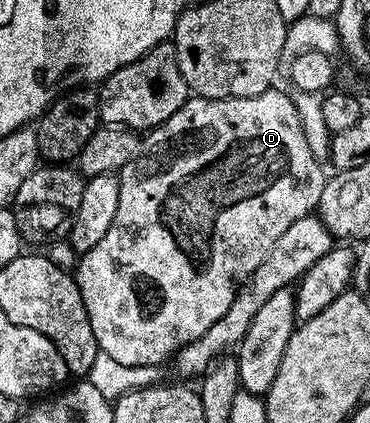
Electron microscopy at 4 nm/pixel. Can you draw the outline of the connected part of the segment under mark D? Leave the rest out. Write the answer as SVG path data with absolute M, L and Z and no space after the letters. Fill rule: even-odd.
M271 90L261 92L255 96L244 98L224 98L223 100L209 100L203 96L194 96L186 100L168 122L153 129L145 137L142 149L117 173L120 186L120 202L116 206L116 218L112 218L112 226L108 226L108 234L92 246L92 250L81 253L77 261L76 279L78 289L84 302L84 310L88 310L88 322L92 322L92 334L96 334L99 352L108 354L123 366L155 367L165 365L171 358L177 356L180 349L188 346L188 342L196 342L212 322L220 322L224 314L232 306L239 288L246 283L264 262L268 250L280 239L280 234L292 226L292 222L300 222L300 218L311 215L320 202L320 194L324 190L327 177L322 176L323 165L308 150L308 142L304 139L304 126L294 105L293 95L285 96L282 92Z

